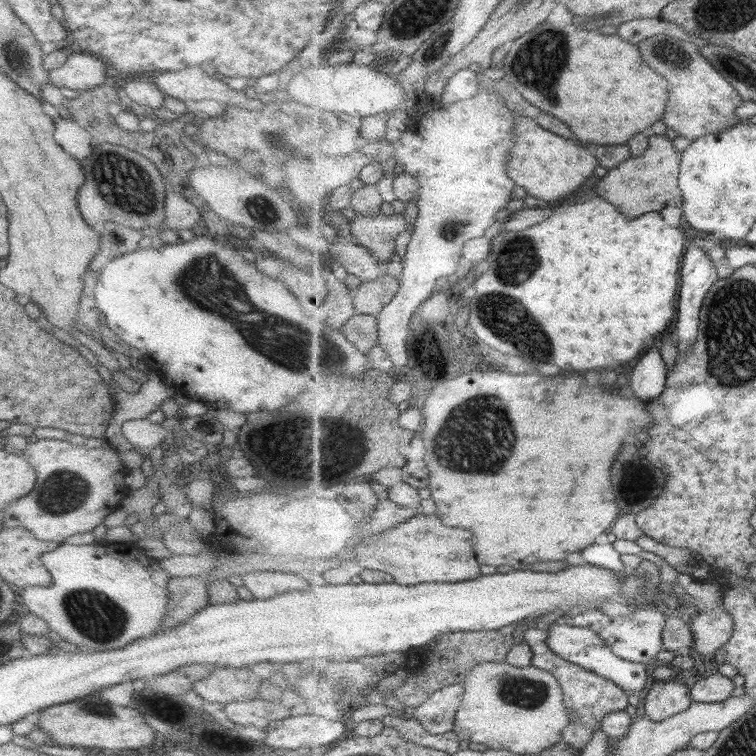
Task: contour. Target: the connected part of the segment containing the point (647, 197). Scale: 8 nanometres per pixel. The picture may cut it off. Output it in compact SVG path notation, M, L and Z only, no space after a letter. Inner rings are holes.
M650 134L649 146L639 157L631 157L618 167L605 174L605 180L599 186L599 194L605 200L611 200L611 204L618 206L623 216L644 216L649 212L661 212L669 203L682 203L684 196L680 187L680 164L682 163L682 153L675 148L675 142L669 140L667 136Z

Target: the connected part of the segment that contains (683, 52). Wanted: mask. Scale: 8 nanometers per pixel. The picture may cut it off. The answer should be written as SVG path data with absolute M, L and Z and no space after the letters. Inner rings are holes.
M663 33L643 40L639 44L639 50L643 52L643 58L647 60L647 64L651 64L651 68L671 80L670 100L663 120L667 128L671 128L683 138L694 141L706 135L729 130L728 128L742 122L735 110L741 107L745 100L723 74L700 53L700 48L695 44Z

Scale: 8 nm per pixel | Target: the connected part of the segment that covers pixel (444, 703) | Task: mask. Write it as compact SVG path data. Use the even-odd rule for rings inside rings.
M463 683L450 685L429 697L423 705L413 708L409 716L421 722L430 734L451 732L456 725L456 714L462 706L464 697Z

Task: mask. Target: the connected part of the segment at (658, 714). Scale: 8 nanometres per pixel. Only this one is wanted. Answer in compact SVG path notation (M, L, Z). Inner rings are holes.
M680 678L658 680L648 693L644 693L643 700L645 714L659 722L679 712L685 712L694 704L687 684Z

